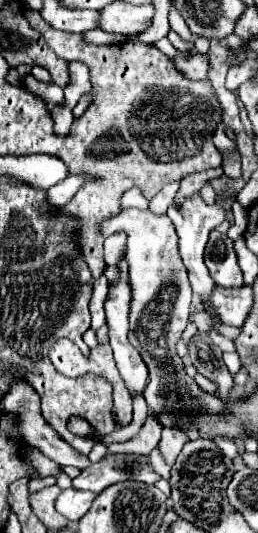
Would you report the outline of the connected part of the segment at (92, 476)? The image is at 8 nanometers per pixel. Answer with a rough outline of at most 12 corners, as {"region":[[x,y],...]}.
{"region":[[118,453],[92,463],[72,487],[100,493],[120,481],[154,485],[148,455]]}

